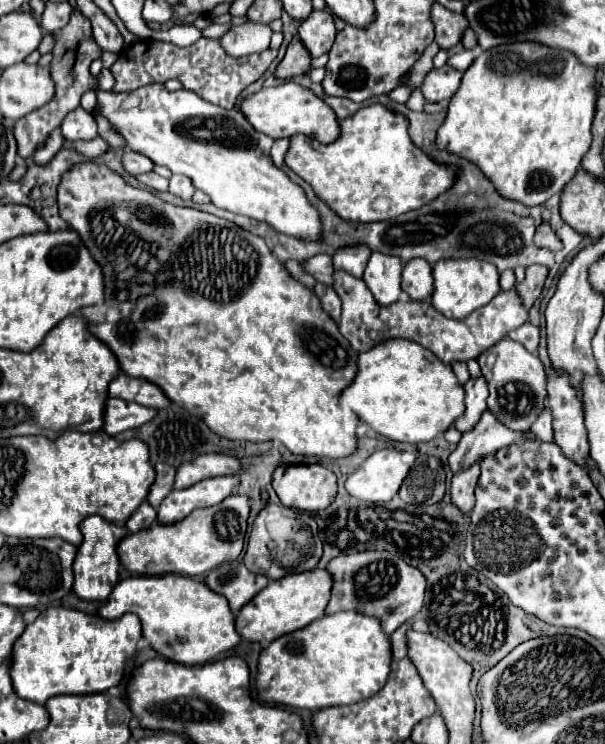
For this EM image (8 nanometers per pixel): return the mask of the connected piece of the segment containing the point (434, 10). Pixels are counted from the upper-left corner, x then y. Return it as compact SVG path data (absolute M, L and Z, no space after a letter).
M439 3L431 5L431 21L435 25L435 41L443 49L457 47L463 31L469 25L463 13L453 13Z

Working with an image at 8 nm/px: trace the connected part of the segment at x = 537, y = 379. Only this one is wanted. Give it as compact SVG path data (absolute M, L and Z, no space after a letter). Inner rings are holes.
M503 337L499 343L483 351L479 355L479 365L481 373L489 383L489 399L487 399L487 409L509 429L513 431L527 431L531 423L537 419L537 415L543 411L543 399L547 397L547 377L543 363L539 361L537 355L529 353L521 343L515 343L513 339ZM493 357L493 367L487 367L487 359Z

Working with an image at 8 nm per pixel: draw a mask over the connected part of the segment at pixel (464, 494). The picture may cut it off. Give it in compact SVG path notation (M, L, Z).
M479 463L475 467L467 467L467 471L459 471L459 475L453 477L451 481L451 501L463 509L471 511L475 505L475 483L479 479Z

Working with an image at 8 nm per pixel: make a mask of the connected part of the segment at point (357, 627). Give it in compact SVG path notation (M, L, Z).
M341 611L323 615L307 627L269 643L259 655L257 689L269 705L287 709L323 709L367 699L383 689L391 675L391 639L371 615Z

